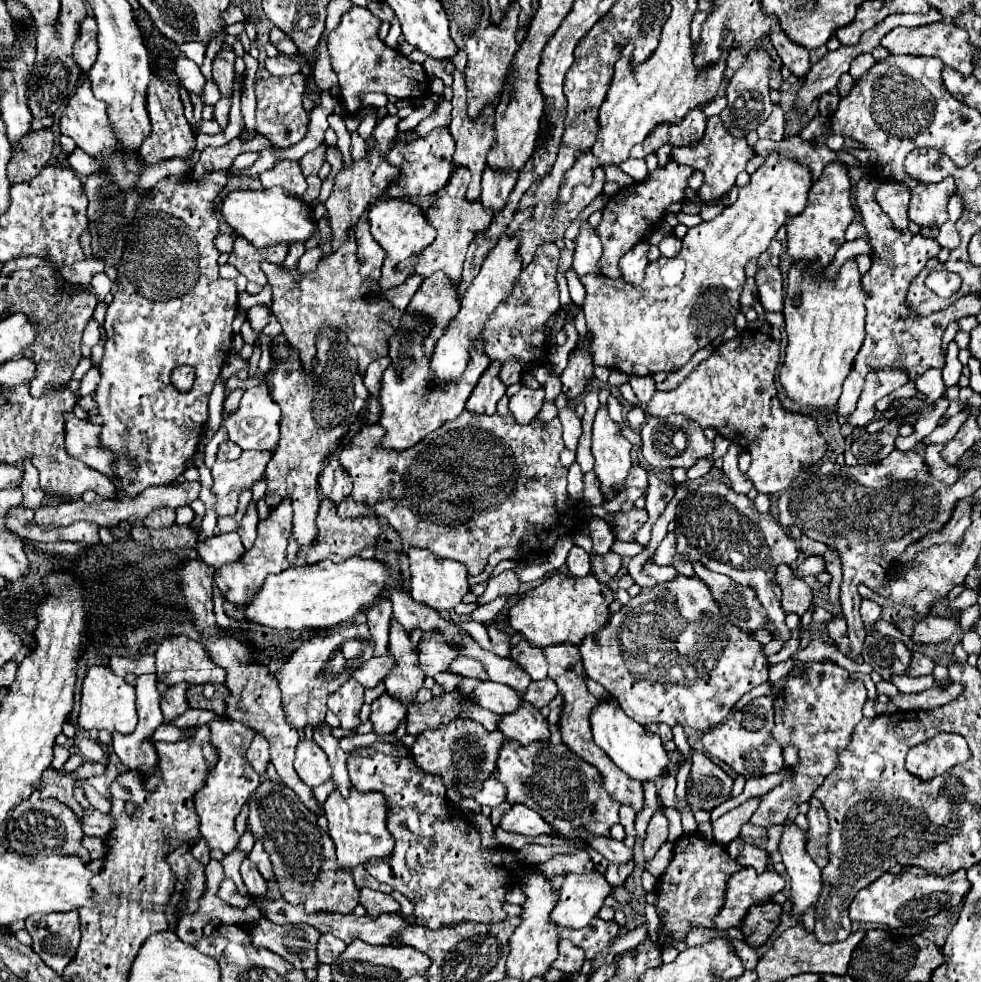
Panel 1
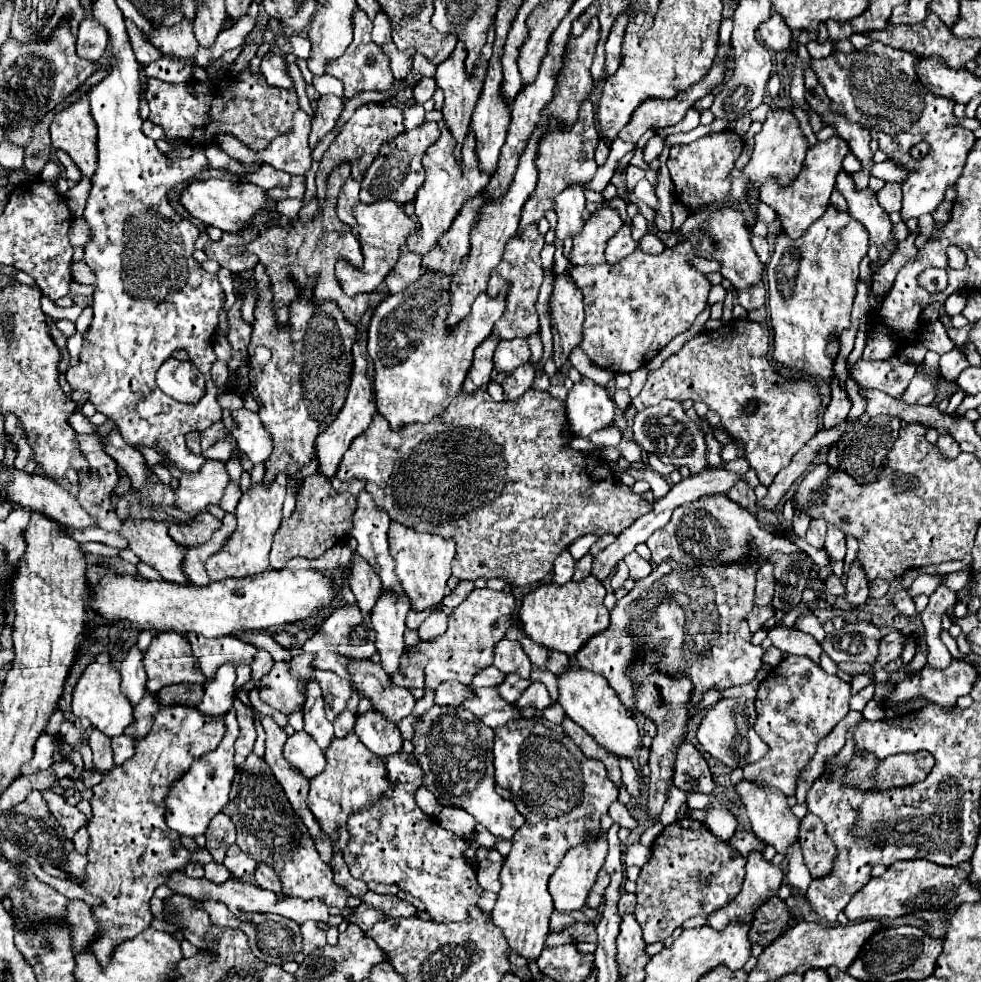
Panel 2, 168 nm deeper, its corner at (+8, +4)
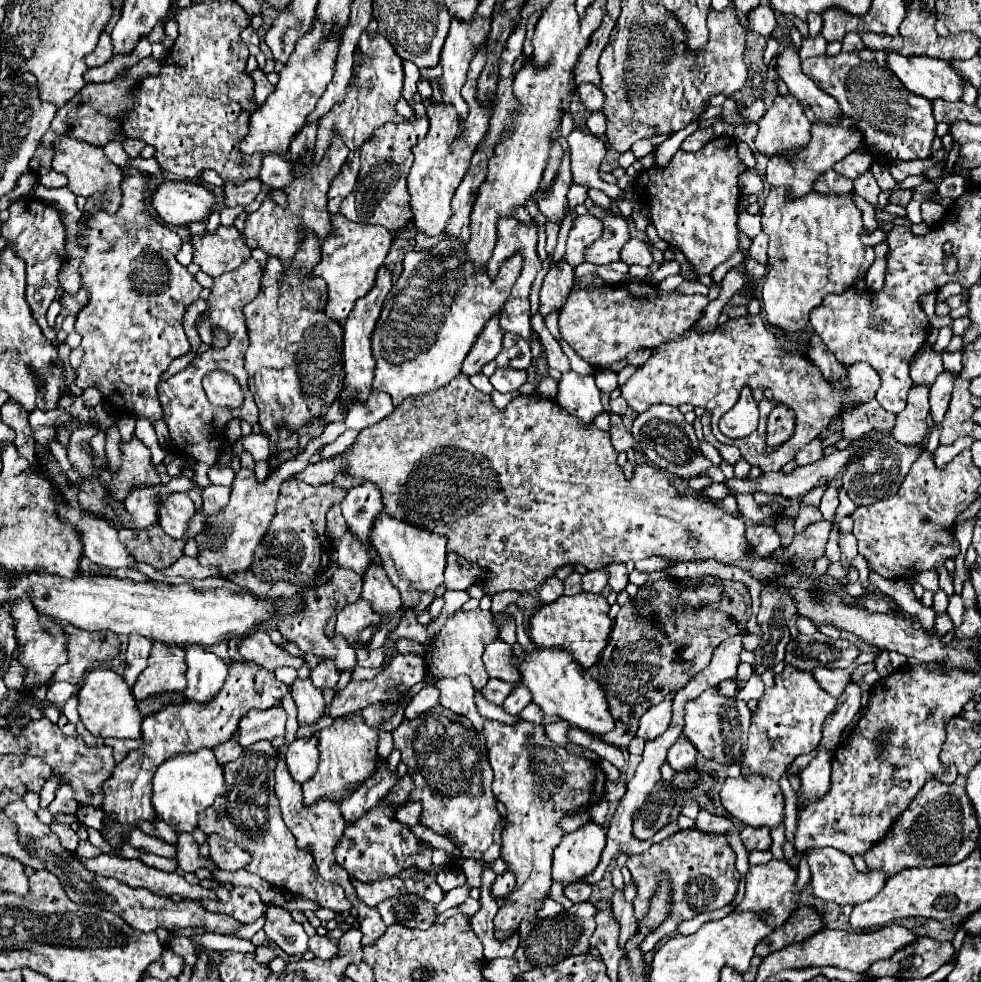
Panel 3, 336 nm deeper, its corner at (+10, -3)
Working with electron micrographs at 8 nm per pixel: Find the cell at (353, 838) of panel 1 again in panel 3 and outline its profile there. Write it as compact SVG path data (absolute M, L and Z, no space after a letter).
M361 712L351 716L339 716L333 720L329 728L323 728L317 738L319 750L319 768L311 780L303 784L303 804L309 806L317 798L325 796L329 800L339 800L351 784L363 784L375 772L375 756L377 756L377 738L379 730L365 724Z

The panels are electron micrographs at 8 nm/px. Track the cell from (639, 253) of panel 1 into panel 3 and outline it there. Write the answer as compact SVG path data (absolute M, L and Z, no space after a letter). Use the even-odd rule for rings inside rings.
M605 216L605 218L601 218L601 224L603 224L601 238L585 248L585 260L589 258L587 262L591 262L595 266L617 262L623 244L629 240L627 222L621 216ZM593 258L609 258L609 260L593 262Z

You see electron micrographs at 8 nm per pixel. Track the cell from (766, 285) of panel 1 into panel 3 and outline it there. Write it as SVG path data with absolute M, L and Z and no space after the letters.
M721 136L709 140L697 152L677 150L665 168L655 166L643 170L633 182L639 198L647 192L649 220L657 228L659 238L669 246L677 246L697 276L711 274L713 268L739 250L737 176L741 172L745 172L745 166L737 158L737 142L729 136Z

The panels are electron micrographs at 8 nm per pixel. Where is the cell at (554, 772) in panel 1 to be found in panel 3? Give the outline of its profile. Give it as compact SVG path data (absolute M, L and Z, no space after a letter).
M525 720L511 726L485 722L483 734L487 738L487 758L495 774L491 788L495 798L507 808L507 824L501 832L501 858L509 862L509 870L517 876L517 888L495 916L495 928L507 934L509 930L517 930L521 920L535 920L535 910L547 898L553 880L551 854L563 838L557 820L599 802L607 778L599 764L555 746L543 728Z

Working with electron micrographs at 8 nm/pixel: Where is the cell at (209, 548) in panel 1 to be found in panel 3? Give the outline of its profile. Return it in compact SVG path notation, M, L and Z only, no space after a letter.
M175 492L175 494L169 494L167 498L159 498L157 520L159 520L159 526L171 538L181 538L187 532L187 526L193 514L195 514L195 506L185 492Z

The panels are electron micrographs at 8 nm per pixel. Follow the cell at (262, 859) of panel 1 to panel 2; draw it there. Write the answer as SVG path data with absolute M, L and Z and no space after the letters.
M263 861L257 863L255 881L257 881L259 887L269 889L269 891L273 891L273 893L279 893L279 897L283 897L283 893L281 893L281 881L279 881L277 873L275 873L273 869L269 869L269 865L263 865Z

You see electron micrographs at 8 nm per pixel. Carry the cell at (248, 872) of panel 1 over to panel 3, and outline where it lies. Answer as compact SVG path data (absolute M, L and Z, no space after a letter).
M209 834L207 836L209 840L209 854L211 854L211 860L217 864L217 868L221 870L241 870L249 864L251 860L251 854L245 852L243 848L239 848L237 844L221 838L219 834Z

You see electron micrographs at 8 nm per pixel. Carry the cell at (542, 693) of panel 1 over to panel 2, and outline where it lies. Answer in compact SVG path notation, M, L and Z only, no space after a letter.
M531 683L525 693L517 699L517 705L519 707L533 707L533 709L545 709L551 705L551 697L549 697L549 691L543 683Z

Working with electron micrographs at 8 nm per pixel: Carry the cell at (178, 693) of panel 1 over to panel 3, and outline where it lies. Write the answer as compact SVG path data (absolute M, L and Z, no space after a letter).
M105 738L103 742L113 748L113 756L117 762L121 762L129 750L135 750L141 744L141 740L113 740L113 738Z

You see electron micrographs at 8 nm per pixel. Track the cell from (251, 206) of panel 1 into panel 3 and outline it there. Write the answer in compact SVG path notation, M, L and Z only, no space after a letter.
M171 180L159 184L151 198L159 218L171 226L187 226L191 222L205 220L217 202L221 202L221 198L203 186Z

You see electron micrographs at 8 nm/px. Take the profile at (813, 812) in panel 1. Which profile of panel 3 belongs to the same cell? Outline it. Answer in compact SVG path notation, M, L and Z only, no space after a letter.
M821 848L821 850L813 850L813 852L805 852L809 858L809 866L811 866L811 886L813 886L813 894L825 902L833 902L839 906L845 904L859 904L865 902L869 898L873 898L883 886L885 886L885 872L879 870L869 870L869 872L859 872L855 868L855 864L851 862L851 856L837 852L835 848Z

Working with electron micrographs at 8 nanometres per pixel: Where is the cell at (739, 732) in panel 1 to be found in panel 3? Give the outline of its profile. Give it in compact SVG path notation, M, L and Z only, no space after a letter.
M709 688L699 698L693 698L685 704L683 734L693 742L697 752L701 752L705 758L715 760L719 764L729 766L741 760L747 744L749 724L751 724L751 712L747 708L747 702L721 696L717 688Z

